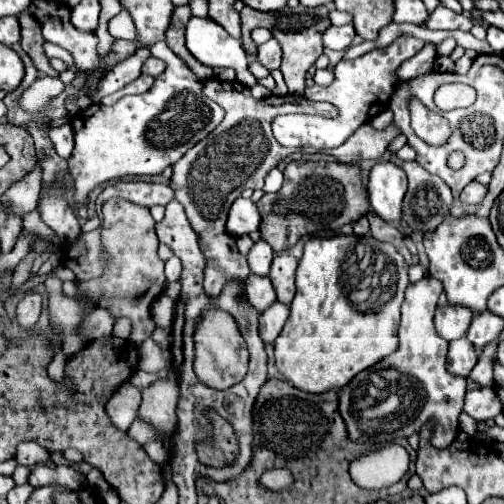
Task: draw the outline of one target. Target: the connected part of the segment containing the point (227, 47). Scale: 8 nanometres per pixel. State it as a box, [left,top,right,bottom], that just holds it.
[185,17,257,87]

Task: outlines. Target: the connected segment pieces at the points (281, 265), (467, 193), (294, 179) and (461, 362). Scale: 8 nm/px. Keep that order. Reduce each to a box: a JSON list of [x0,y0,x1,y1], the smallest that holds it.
[[269,253,297,305],[459,181,487,205],[257,161,369,253],[447,339,477,377]]

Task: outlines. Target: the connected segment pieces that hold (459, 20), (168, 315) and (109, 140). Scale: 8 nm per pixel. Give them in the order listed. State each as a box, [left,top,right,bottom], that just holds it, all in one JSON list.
[[427,7,473,31],[151,295,175,329],[67,41,225,219]]

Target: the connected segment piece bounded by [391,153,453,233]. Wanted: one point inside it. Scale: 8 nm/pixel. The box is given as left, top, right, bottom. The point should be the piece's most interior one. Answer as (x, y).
(427, 202)

